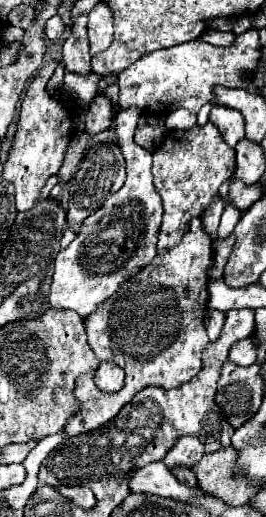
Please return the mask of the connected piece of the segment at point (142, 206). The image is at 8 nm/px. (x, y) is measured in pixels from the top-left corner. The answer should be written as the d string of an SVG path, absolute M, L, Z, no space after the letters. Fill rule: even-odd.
M134 107L120 109L116 115L116 135L120 137L120 149L122 149L122 155L126 159L128 177L126 177L124 187L118 193L114 193L112 197L108 197L104 207L94 211L84 221L80 233L68 245L68 249L62 249L58 253L56 271L54 271L54 279L52 279L52 307L56 307L56 309L70 309L70 311L76 311L80 317L88 317L90 313L94 313L94 309L104 299L108 299L120 287L120 283L134 277L140 269L144 269L156 257L156 243L158 243L158 233L160 233L164 209L162 209L162 199L152 183L152 171L150 171L152 153L148 149L136 145L132 139L140 115L142 115L142 111L138 111Z

